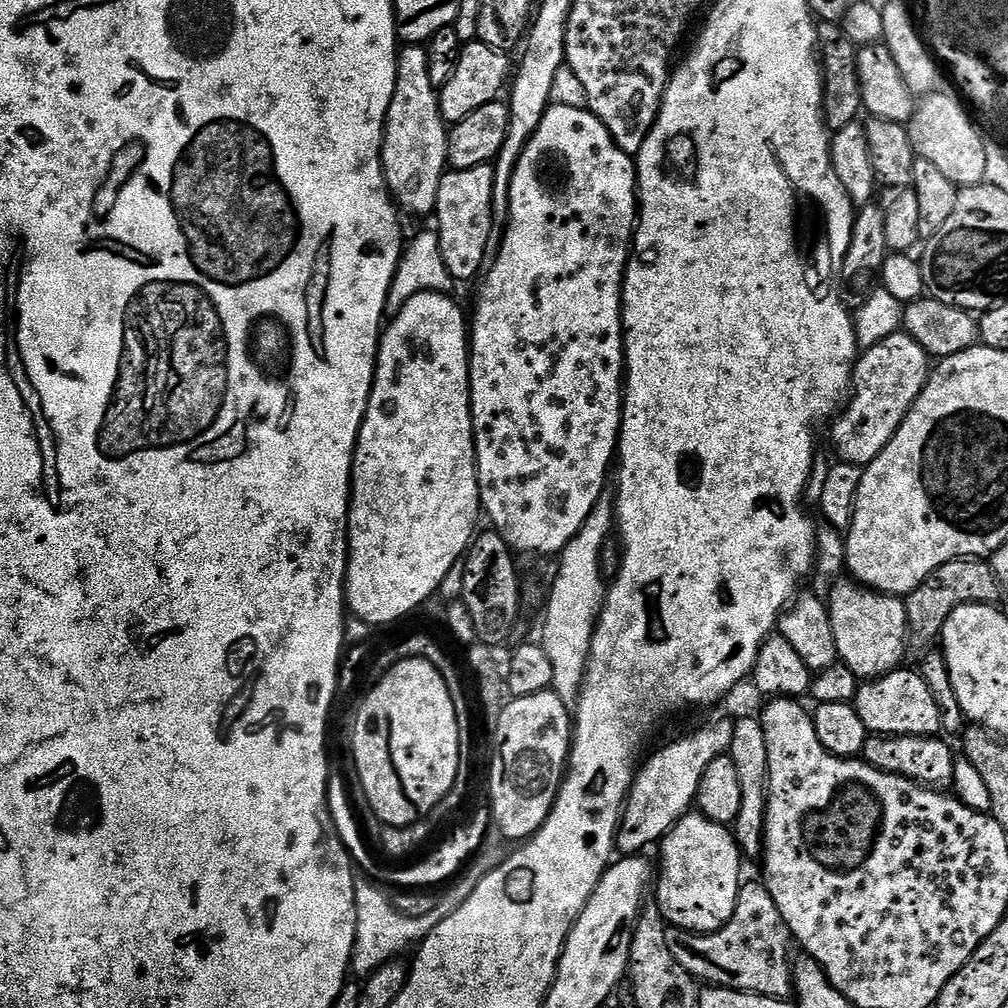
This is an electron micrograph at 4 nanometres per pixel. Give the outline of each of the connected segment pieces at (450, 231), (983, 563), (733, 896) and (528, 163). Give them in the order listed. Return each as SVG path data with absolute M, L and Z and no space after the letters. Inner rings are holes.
M483 164L470 166L470 170L445 171L442 182L438 186L434 228L440 234L442 262L446 262L446 270L450 270L453 281L472 280L476 275L477 279L485 267L484 256L489 255L488 243L493 228L494 180L493 165Z
M961 558L938 566L938 570L934 570L934 574L930 574L930 578L926 578L926 582L919 584L913 592L909 592L904 600L911 647L924 650L935 645L932 643L940 640L940 631L946 626L946 618L950 618L958 606L996 604L1001 596L998 578L987 559Z
M693 810L668 831L658 851L660 851L660 868L658 864L654 902L669 925L674 928L685 928L688 932L716 932L722 926L726 926L726 922L730 922L734 914L734 906L738 902L742 883L740 877L742 853L733 829L713 820L707 820L699 811Z
M552 104L545 110L545 114L534 130L532 137L525 144L525 148L518 158L517 168L513 172L513 180L510 182L509 190L509 217L506 227L502 232L502 239L499 248L494 253L496 261L483 273L482 281L484 285L480 288L480 297L476 300L476 313L470 316L470 359L468 362L468 385L470 386L470 402L472 403L472 429L476 439L476 473L478 473L478 486L480 487L480 506L485 517L492 519L491 527L499 534L513 553L529 552L532 556L539 558L552 558L561 552L582 530L586 518L594 510L594 506L605 495L604 483L608 480L608 467L613 467L614 457L618 452L618 441L620 438L620 418L624 411L624 382L626 379L626 365L624 362L624 271L628 269L628 258L634 233L636 230L636 221L638 219L638 177L636 174L636 165L633 157L624 152L614 142L614 138L606 130L606 126L600 121L593 112L587 108L575 108L574 106L562 106L561 104Z

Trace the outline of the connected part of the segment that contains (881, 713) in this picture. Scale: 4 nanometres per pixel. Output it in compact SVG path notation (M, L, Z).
M901 666L875 680L864 680L856 691L854 706L869 733L877 736L935 736L941 731L938 702L934 702L930 686L926 686L919 671L907 672L906 669Z

